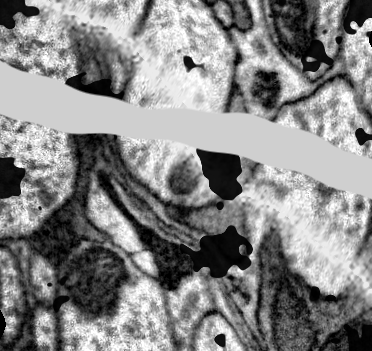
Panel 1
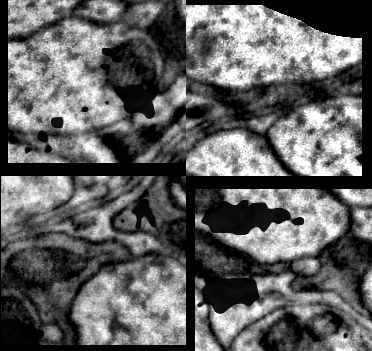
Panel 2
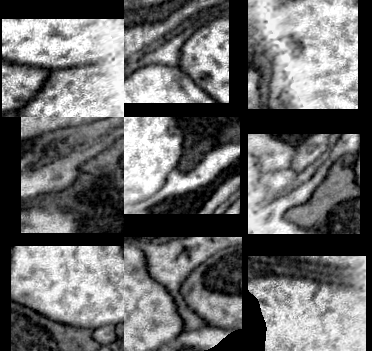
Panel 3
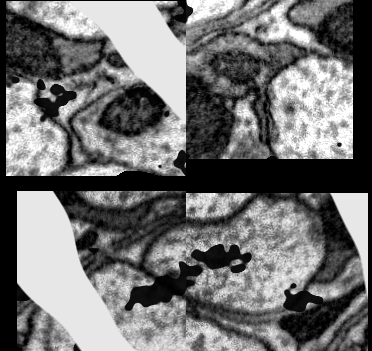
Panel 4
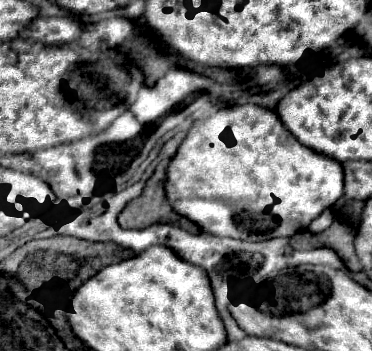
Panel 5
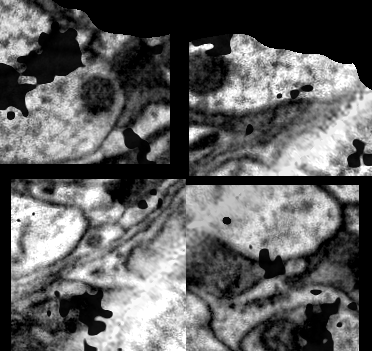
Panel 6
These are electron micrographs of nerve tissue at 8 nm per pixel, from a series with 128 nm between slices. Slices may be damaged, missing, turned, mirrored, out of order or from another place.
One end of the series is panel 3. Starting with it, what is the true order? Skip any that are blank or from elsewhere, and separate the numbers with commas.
3, 4, 6, 2, 1, 5

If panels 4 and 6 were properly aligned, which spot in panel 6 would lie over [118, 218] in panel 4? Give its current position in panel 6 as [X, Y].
[252, 114]

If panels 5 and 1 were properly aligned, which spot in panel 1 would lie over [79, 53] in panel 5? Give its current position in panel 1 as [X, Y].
[75, 320]

